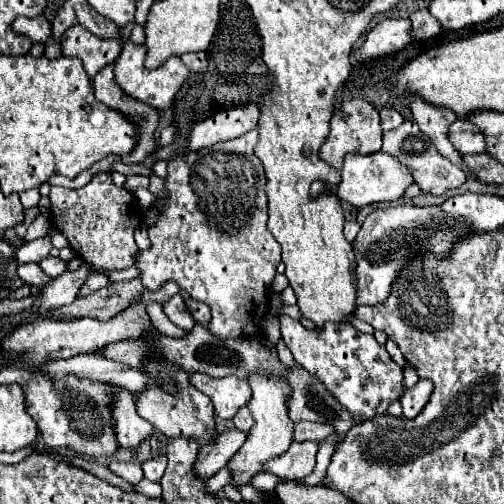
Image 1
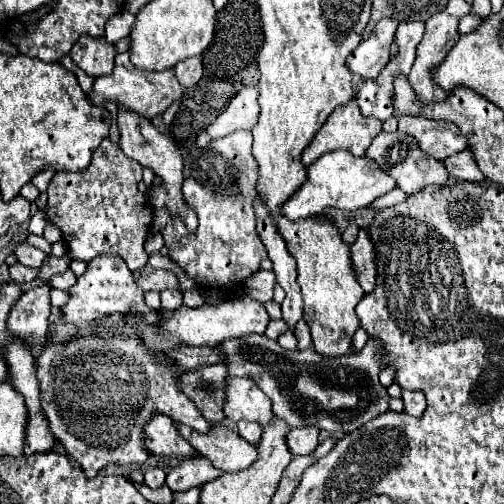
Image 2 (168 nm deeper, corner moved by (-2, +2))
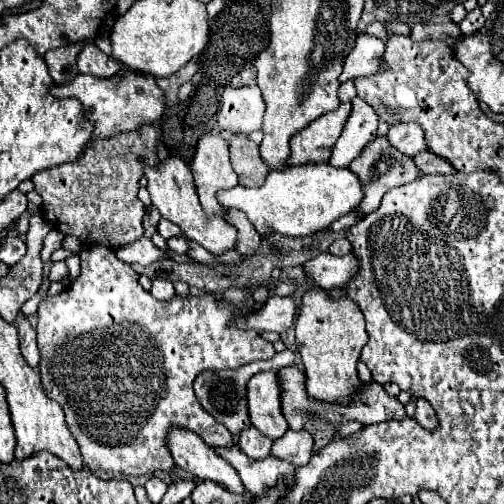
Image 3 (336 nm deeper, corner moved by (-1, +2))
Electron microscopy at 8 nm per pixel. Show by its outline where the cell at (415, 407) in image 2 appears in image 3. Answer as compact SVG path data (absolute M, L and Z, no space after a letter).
M418 398L416 400L416 414L414 414L414 420L422 426L422 428L426 428L426 430L432 430L432 428L436 428L436 424L438 424L438 420L436 420L436 412L434 412L434 408L430 406L430 402L426 402L424 398Z

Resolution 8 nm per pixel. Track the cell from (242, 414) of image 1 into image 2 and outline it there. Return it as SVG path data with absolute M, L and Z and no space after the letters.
M241 420L241 422L237 422L237 426L239 426L239 434L241 434L249 444L257 444L257 442L259 442L259 438L261 438L261 426L259 426L259 424Z

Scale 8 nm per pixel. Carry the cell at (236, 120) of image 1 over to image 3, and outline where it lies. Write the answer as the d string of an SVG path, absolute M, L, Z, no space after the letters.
M258 86L228 88L222 94L222 104L218 112L218 126L230 132L254 132L262 128L264 100Z

